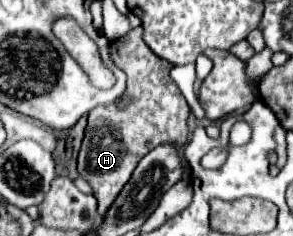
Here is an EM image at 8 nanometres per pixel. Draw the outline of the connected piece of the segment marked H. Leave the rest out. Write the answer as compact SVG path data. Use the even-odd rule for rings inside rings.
M135 27L127 35L111 41L109 57L127 75L127 87L123 95L129 97L129 105L119 107L117 103L107 103L89 111L89 125L85 129L85 139L77 159L79 175L91 185L93 195L99 201L99 215L105 215L105 209L109 209L117 193L129 181L137 163L151 149L165 143L175 147L183 147L187 143L187 119L191 111L169 75L173 65L157 57L145 45L141 27Z

